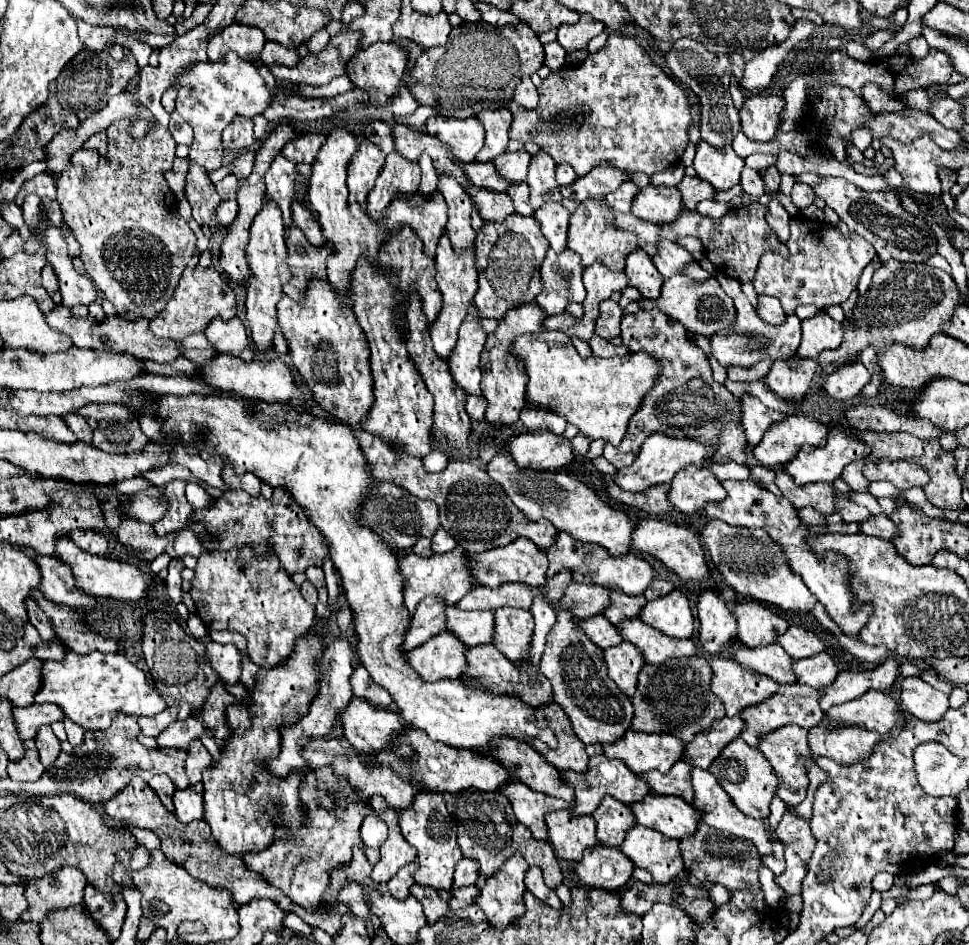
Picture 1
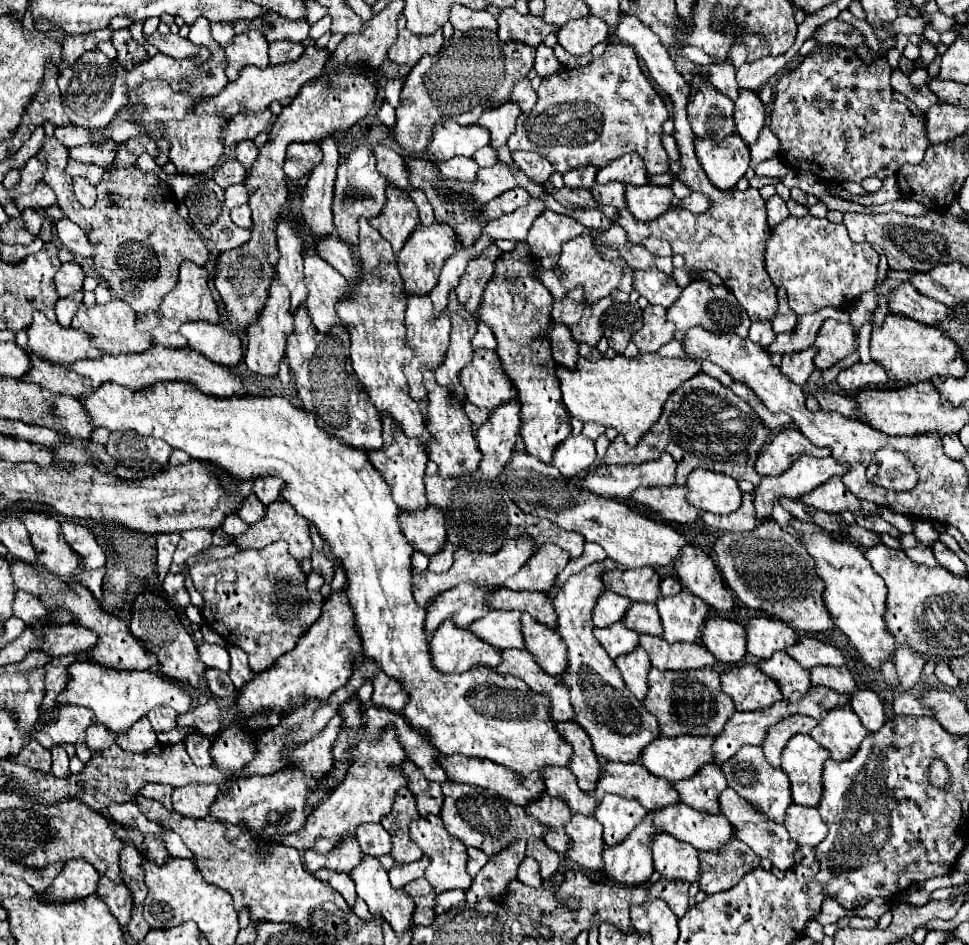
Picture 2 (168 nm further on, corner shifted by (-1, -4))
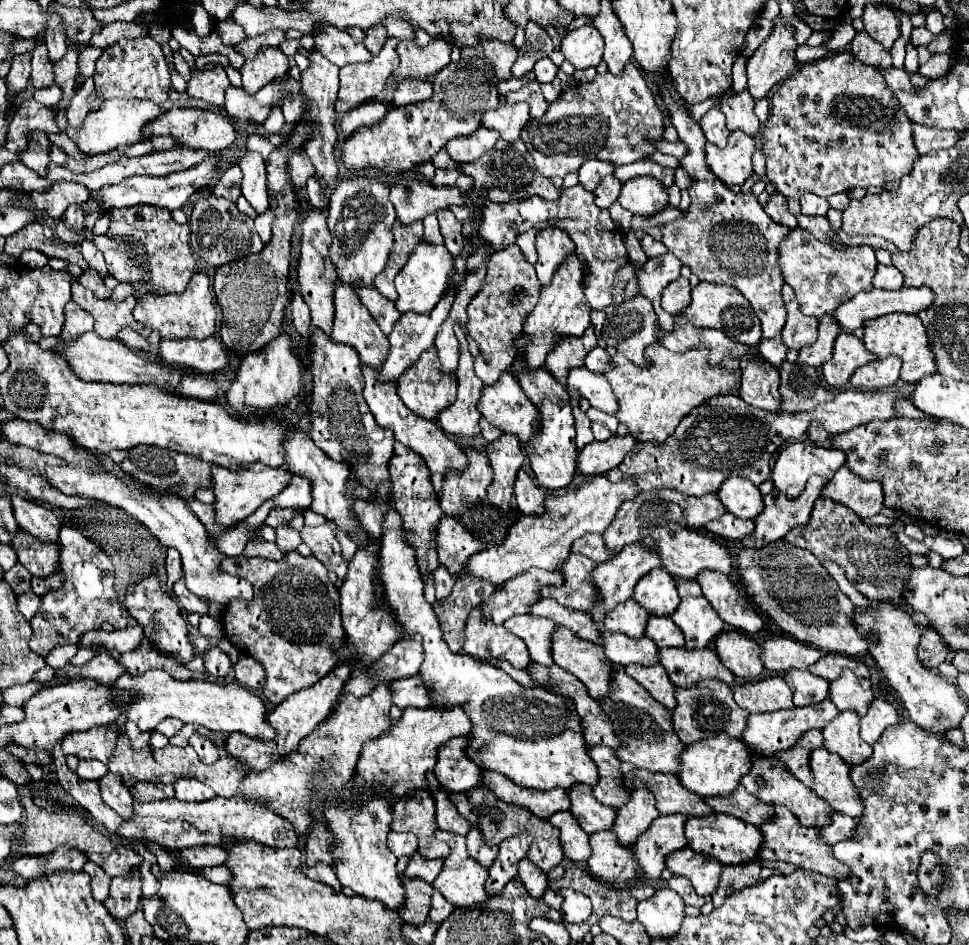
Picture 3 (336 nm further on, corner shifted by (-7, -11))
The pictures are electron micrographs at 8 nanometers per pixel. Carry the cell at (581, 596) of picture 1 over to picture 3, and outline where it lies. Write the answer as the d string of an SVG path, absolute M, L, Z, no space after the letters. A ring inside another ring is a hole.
M631 598L631 600L619 604L619 608L615 608L615 612L609 612L605 616L603 628L609 632L627 634L631 638L641 638L645 634L647 620L649 620L649 614L643 612L643 608Z

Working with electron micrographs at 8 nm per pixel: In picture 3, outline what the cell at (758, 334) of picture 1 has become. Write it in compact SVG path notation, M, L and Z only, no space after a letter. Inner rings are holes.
M927 286L901 288L897 292L889 292L889 290L859 292L855 300L847 300L847 304L841 304L833 312L833 318L837 320L841 332L855 332L863 328L867 320L891 314L891 312L919 314L931 308L933 300L935 300L935 292Z

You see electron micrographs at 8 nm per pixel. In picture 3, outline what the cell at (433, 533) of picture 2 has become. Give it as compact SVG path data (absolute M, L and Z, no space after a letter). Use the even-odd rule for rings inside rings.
M443 516L437 528L437 554L439 562L457 576L471 554L483 550L485 544L479 544L453 516Z

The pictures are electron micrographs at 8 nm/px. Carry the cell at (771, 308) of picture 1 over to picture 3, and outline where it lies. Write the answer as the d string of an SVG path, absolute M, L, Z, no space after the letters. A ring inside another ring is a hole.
M789 284L783 286L783 300L785 300L785 308L787 308L787 324L781 332L783 342L789 348L803 348L815 342L817 336L817 324L819 320L813 316L805 316L803 312L799 312L799 306L795 304L795 294L793 288Z

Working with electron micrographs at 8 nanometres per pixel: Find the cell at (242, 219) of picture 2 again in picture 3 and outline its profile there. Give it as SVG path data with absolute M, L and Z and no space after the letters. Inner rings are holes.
M267 210L255 218L255 228L257 228L257 234L261 236L263 242L267 242L271 238L271 222L273 222L271 210Z

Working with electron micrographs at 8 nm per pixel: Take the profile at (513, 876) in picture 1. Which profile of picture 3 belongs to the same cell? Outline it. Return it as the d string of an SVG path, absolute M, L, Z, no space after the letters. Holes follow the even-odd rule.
M519 834L513 838L503 840L503 844L499 844L499 854L489 870L489 882L485 886L489 896L497 896L503 886L513 880L517 876L517 864L527 858L527 852L531 848L531 836L527 834Z

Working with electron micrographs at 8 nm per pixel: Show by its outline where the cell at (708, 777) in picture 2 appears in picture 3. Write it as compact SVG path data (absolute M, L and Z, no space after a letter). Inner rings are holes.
M737 786L729 796L707 796L703 800L709 808L713 808L713 812L723 812L723 814L735 816L753 826L763 824L763 820L767 820L767 816L771 816L771 806L767 806L761 800L757 800L755 796L751 796L743 786Z

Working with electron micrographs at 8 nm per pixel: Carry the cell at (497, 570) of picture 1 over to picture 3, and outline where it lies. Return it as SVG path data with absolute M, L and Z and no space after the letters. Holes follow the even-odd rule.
M569 554L569 558L559 566L563 574L561 586L545 586L541 588L543 598L555 598L559 604L575 610L591 608L591 600L595 600L595 590L591 588L591 572L597 564L583 554Z

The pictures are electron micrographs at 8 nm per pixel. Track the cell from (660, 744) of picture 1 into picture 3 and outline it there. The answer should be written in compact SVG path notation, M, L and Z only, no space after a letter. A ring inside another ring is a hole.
M729 736L697 740L691 746L687 746L683 754L679 756L681 770L677 772L677 778L687 790L699 796L727 794L735 790L735 786L739 784L739 778L751 770L751 758L753 754L743 748L743 742L729 738Z

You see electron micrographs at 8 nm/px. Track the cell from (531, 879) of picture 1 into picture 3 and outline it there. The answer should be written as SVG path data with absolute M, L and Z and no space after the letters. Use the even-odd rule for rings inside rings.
M525 858L525 860L519 862L519 878L521 878L521 882L527 888L527 892L533 898L541 898L543 896L543 890L547 886L547 876L531 860Z

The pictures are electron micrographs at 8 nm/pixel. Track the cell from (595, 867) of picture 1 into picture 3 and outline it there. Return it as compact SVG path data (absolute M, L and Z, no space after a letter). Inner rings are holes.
M659 816L653 824L637 838L631 846L637 862L639 862L639 878L641 880L659 880L665 870L667 854L687 846L687 838L683 836L683 824L687 816Z

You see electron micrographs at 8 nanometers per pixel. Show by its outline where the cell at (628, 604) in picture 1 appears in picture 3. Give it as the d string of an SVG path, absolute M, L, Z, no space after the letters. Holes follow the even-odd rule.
M651 616L645 628L645 636L651 638L659 648L683 646L683 634L669 616Z

